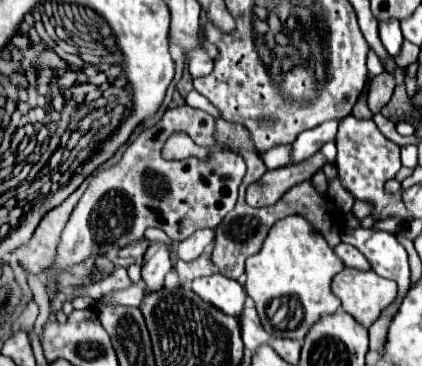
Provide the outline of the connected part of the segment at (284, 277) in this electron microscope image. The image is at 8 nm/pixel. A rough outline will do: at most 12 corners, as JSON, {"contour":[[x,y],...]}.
{"contour":[[290,215],[246,259],[246,293],[266,307],[296,297],[302,341],[340,309],[330,291],[344,269],[326,239]]}

